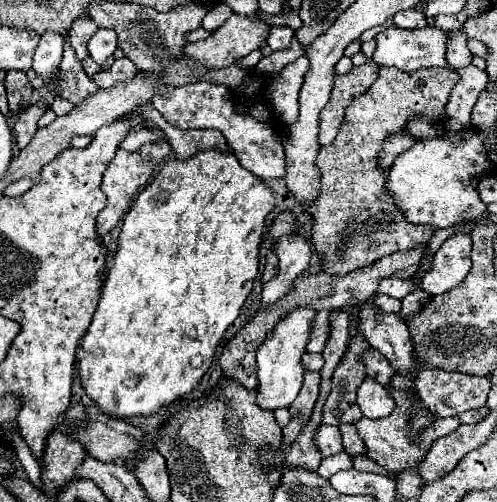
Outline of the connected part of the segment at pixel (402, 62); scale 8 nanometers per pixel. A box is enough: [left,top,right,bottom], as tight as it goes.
[358,19,452,73]

